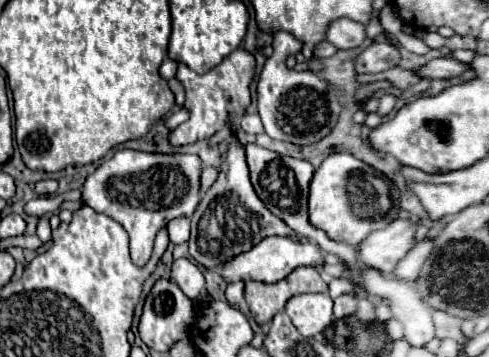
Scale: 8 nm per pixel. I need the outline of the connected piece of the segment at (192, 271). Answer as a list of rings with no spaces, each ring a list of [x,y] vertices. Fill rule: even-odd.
[[[188,258],[174,260],[170,276],[188,298],[192,298],[192,300],[200,298],[200,294],[204,290],[204,276],[202,276],[200,268],[196,264],[192,264]]]

